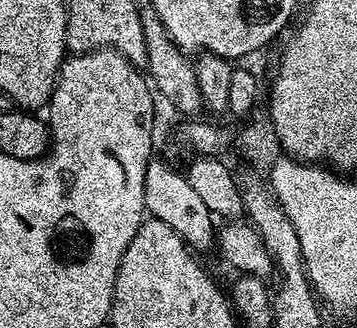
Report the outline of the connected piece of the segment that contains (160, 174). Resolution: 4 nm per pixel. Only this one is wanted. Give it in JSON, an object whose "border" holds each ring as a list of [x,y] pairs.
{"border":[[[152,159],[148,163],[148,171],[144,171],[144,203],[146,213],[150,217],[160,219],[184,239],[191,250],[213,250],[216,245],[216,214],[208,211],[208,206],[200,199],[200,195],[188,183],[185,172],[181,168],[173,169],[166,161]]]}

